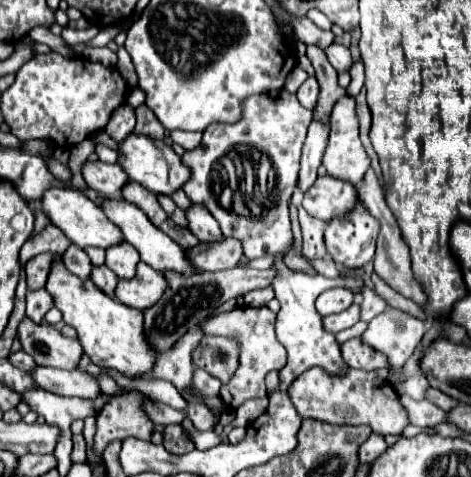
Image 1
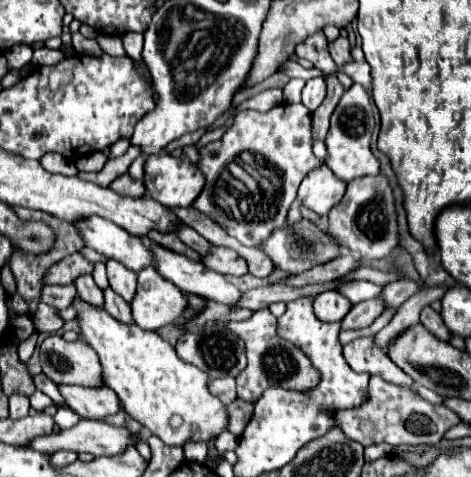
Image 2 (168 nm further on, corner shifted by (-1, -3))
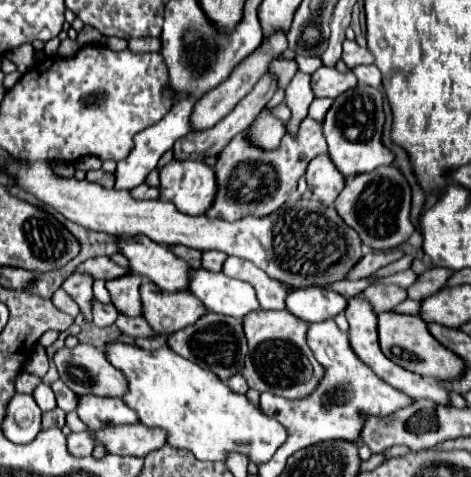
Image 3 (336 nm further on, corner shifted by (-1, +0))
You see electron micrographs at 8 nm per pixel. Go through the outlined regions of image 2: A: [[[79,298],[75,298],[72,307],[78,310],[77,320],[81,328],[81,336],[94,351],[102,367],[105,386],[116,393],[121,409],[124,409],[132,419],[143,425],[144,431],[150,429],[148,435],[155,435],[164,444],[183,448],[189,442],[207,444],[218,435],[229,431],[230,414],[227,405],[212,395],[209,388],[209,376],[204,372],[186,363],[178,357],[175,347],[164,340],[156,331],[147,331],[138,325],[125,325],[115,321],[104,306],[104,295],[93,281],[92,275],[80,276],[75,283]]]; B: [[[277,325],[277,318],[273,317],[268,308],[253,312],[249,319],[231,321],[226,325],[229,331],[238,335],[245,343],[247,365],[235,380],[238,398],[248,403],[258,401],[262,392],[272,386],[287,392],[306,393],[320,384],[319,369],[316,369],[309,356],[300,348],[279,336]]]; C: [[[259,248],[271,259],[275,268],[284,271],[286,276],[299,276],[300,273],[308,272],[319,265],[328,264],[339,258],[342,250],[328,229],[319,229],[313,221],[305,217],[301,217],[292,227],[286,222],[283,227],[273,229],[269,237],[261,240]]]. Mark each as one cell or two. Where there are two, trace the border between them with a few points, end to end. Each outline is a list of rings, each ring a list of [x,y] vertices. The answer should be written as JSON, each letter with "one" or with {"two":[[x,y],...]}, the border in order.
{"A":{"two":[[79,299],[91,307],[102,308]]},"B":"one","C":"one"}

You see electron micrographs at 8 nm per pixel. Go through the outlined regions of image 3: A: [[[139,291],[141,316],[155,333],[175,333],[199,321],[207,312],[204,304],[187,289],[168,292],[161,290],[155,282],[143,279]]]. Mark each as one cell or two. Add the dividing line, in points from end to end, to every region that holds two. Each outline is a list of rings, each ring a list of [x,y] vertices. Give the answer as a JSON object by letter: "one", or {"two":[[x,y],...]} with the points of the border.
{"A":"one"}

